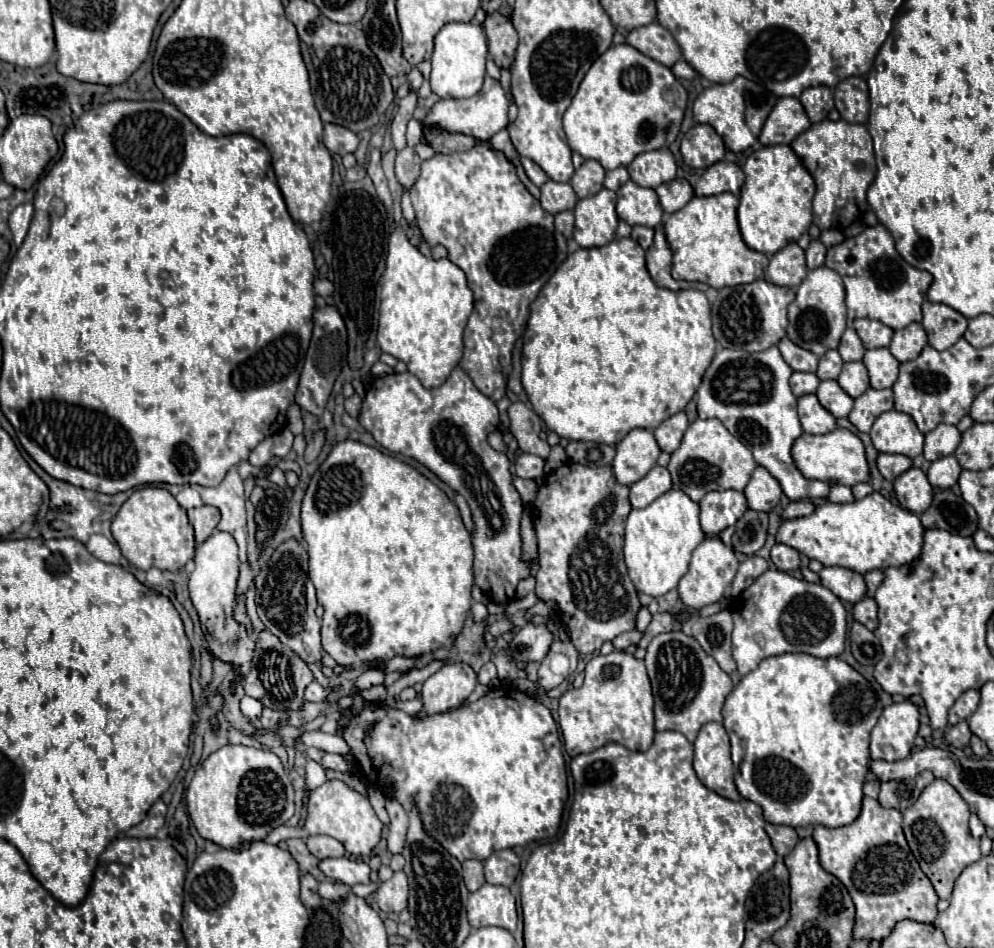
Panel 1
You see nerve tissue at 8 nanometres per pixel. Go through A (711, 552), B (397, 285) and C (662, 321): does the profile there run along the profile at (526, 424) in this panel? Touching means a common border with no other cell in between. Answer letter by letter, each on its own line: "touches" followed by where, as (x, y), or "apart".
A: apart
B: apart
C: touches (535, 412)

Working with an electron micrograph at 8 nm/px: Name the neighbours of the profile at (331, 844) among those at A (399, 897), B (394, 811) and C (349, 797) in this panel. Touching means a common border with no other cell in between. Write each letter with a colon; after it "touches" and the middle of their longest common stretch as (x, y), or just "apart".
A: apart
B: apart
C: touches (329, 836)

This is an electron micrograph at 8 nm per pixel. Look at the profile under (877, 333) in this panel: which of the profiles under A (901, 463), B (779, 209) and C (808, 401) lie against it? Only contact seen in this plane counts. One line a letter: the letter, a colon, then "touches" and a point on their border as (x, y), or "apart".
A: apart
B: apart
C: apart

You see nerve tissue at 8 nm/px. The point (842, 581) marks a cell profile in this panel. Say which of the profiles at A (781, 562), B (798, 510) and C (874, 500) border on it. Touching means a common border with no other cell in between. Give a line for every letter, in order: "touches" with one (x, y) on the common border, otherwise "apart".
A: apart
B: apart
C: touches (845, 567)

